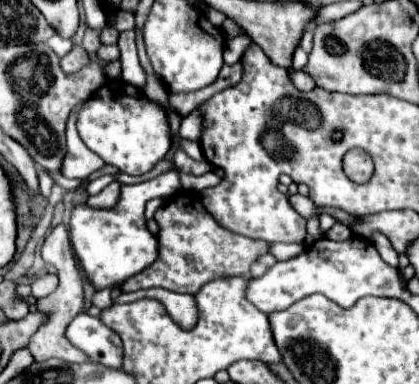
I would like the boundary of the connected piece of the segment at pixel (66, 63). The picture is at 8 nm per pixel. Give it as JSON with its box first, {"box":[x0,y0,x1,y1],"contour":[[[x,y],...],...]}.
{"box":[61,47,89,73],"contour":[[[73,47],[73,51],[71,53],[67,53],[65,57],[61,57],[61,69],[65,71],[65,73],[77,73],[77,71],[81,71],[85,65],[89,65],[89,55],[87,55],[87,51],[83,49],[83,47]]]}

